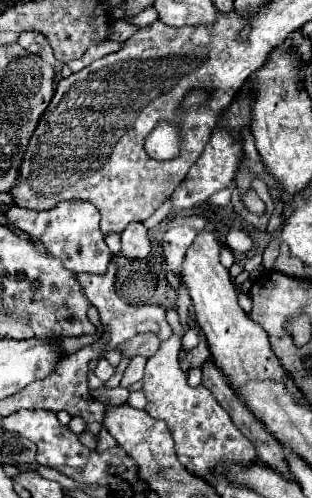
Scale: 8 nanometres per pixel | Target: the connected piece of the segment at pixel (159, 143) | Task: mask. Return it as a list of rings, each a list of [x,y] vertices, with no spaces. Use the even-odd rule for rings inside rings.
[[[159,122],[155,130],[147,136],[145,150],[155,160],[171,160],[179,156],[181,148],[181,130],[175,122]]]

